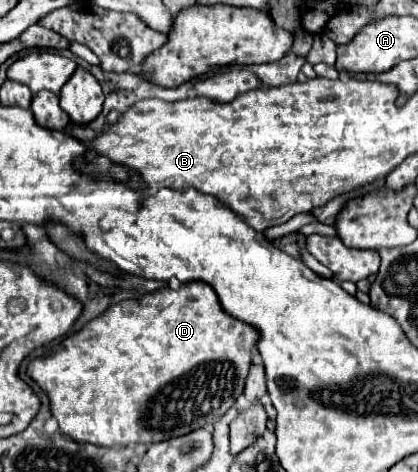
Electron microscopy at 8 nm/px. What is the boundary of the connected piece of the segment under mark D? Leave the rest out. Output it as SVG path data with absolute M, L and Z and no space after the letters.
M191 281L177 291L163 287L141 299L111 305L81 331L69 335L61 351L33 359L27 373L47 391L51 413L63 435L79 443L103 447L129 443L149 445L209 427L223 417L245 389L245 379L251 369L251 351L257 341L259 331L225 313L211 285Z

